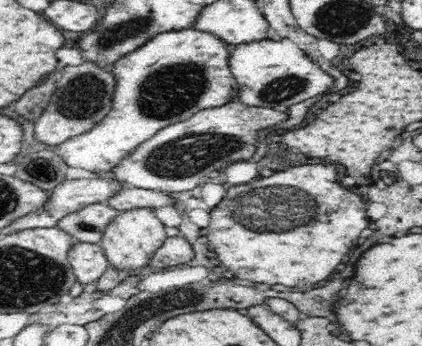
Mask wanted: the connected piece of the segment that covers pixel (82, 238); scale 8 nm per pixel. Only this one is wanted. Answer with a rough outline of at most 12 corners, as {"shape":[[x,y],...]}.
{"shape":[[94,203],[58,221],[75,242],[97,244],[118,213]]}

